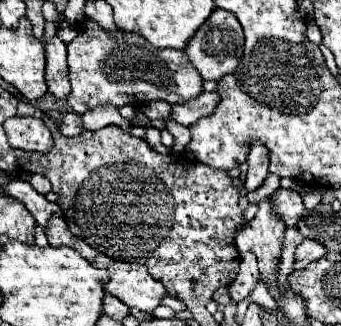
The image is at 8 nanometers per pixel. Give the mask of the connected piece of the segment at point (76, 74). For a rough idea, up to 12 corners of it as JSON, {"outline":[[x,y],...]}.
{"outline":[[87,20],[67,44],[69,106],[183,104],[185,52]]}

